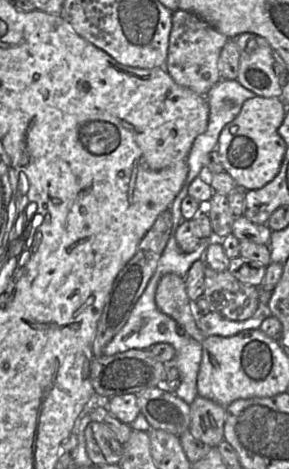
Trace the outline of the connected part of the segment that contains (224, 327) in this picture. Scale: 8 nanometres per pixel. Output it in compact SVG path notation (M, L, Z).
M267 310L260 311L244 321L232 321L222 317L220 314L209 312L207 315L197 317L196 323L204 337L221 336L230 337L244 330L259 329L265 317L271 316Z

